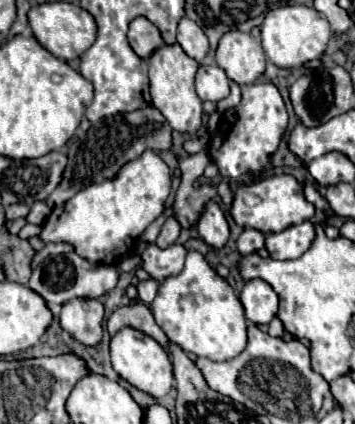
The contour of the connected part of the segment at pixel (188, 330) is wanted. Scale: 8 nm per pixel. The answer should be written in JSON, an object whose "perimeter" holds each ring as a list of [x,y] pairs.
{"perimeter":[[[197,250],[187,252],[181,274],[161,282],[151,310],[167,338],[195,356],[223,362],[235,358],[247,346],[247,318],[245,310],[241,310],[241,300]]]}

